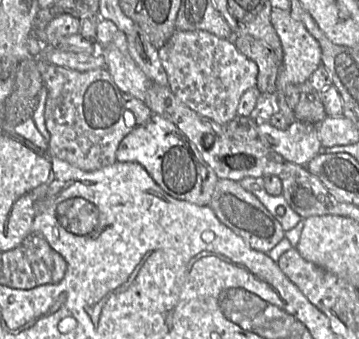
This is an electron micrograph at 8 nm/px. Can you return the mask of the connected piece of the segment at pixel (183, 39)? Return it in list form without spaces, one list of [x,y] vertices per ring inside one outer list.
[[[175,31],[158,56],[168,77],[171,92],[184,105],[199,115],[226,125],[237,116],[239,101],[244,92],[256,86],[258,66],[240,53],[233,40],[219,38],[207,31]]]

